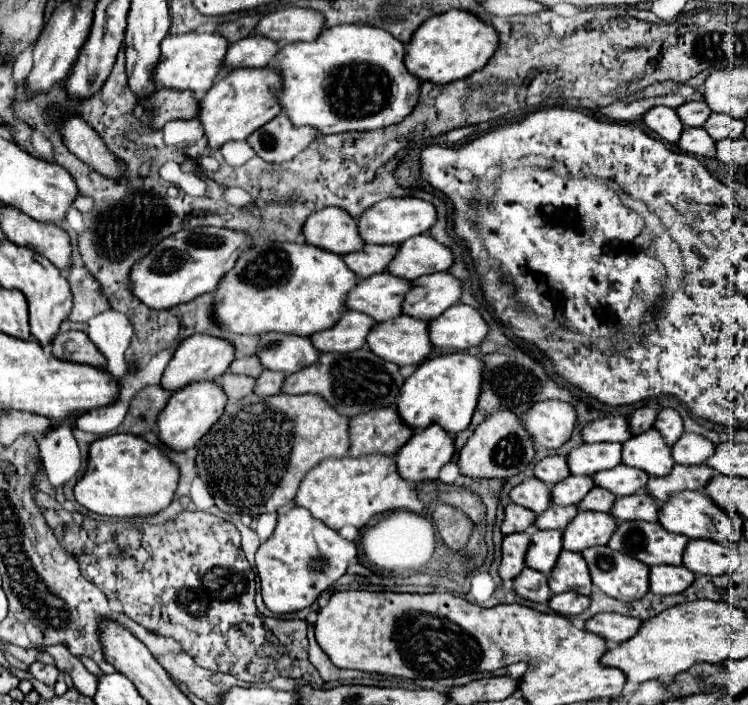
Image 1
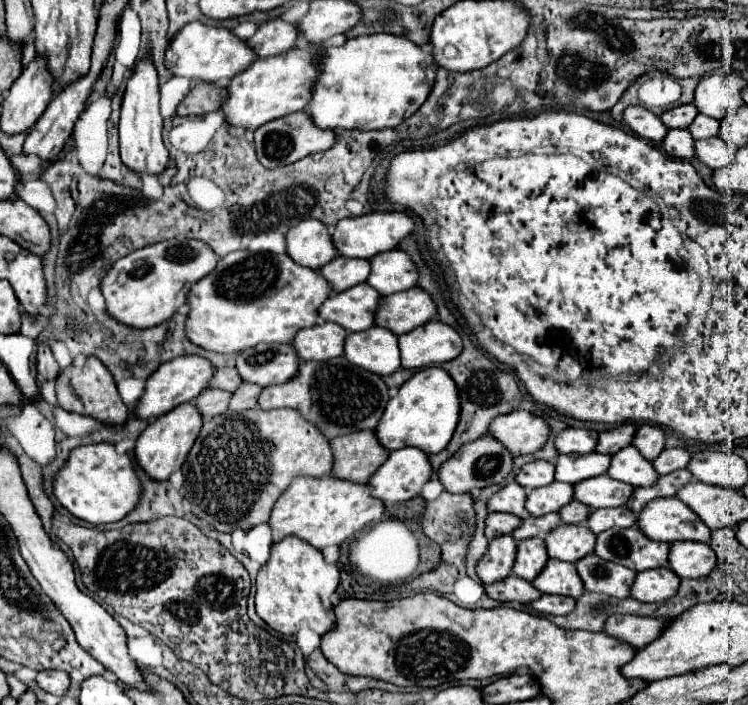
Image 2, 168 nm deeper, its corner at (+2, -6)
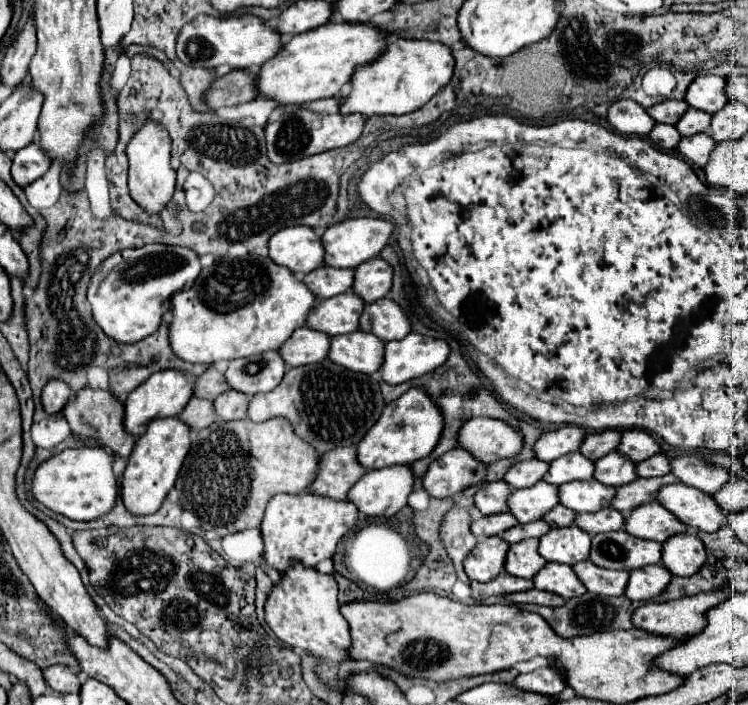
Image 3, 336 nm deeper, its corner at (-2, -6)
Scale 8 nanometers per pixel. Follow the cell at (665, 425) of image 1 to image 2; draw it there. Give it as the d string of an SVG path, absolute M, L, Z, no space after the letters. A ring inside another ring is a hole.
M642 424L632 440L632 444L640 450L640 454L644 458L648 458L650 462L654 458L658 458L658 454L664 450L664 444L666 444L666 436L664 436L664 430L660 426L654 426L654 424Z

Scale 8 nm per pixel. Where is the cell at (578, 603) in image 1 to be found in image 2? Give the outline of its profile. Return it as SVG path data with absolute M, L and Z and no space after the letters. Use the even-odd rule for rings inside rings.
M546 594L530 604L532 610L536 610L540 614L546 614L546 616L570 614L574 610L574 606L576 606L574 598L568 598L568 596L546 596Z

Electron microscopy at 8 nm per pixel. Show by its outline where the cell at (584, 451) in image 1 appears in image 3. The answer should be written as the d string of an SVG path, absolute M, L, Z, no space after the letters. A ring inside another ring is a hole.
M570 452L570 454L564 454L562 458L556 458L554 462L550 462L550 468L542 480L546 480L548 484L554 484L554 486L560 486L560 484L566 484L572 480L590 480L592 474L594 474L594 464L588 458L584 458L582 454Z

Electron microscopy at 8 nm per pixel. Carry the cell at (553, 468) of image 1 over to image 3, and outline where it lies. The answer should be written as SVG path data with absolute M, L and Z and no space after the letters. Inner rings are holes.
M542 460L516 462L504 474L504 482L508 482L512 488L528 488L528 486L534 486L534 482L540 482L546 470L548 470L548 462L542 462Z

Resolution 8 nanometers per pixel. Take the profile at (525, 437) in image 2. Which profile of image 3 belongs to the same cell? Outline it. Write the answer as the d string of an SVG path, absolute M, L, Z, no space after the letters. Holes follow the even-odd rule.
M470 418L464 422L462 430L458 432L458 446L468 450L478 462L482 464L492 464L496 458L510 458L516 456L522 448L522 436L510 428L508 424L504 424L502 420L494 420L494 418Z

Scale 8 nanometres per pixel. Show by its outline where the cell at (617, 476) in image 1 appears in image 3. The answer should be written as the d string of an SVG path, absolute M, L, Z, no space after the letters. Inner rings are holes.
M596 480L566 482L566 486L558 486L558 498L562 506L574 512L596 512L610 506L614 488L602 486Z

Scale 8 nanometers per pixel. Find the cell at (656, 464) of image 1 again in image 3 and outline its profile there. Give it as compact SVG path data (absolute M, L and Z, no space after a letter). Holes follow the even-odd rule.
M610 452L594 462L594 480L614 488L634 482L638 478L634 472L634 466L636 464L628 462L628 458L622 458L622 454Z

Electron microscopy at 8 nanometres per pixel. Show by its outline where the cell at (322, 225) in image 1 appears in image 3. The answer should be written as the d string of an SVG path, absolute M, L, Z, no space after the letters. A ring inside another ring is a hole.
M290 226L278 230L268 242L270 258L294 274L308 274L322 264L324 250L320 236L308 226Z

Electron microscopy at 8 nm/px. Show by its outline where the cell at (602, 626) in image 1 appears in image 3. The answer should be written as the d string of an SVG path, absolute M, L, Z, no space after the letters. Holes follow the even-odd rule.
M724 584L724 586L708 590L708 592L678 598L674 602L648 602L648 604L640 606L638 610L634 610L634 614L632 614L634 628L642 628L646 632L660 634L660 636L672 636L672 638L678 638L678 640L688 636L688 634L698 634L706 626L706 612L712 606L716 606L718 602L722 602L726 596L730 596L728 592L732 592L732 586Z

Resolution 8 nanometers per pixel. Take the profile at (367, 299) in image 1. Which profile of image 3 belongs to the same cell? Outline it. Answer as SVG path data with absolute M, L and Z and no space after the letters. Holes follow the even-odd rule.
M352 290L322 300L316 308L310 310L306 318L306 326L328 336L350 334L358 330L358 318L364 310L362 298L352 294Z

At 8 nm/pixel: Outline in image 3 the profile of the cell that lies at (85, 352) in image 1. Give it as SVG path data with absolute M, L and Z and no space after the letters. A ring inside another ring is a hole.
M84 388L76 394L74 402L68 402L64 408L64 418L70 424L70 430L76 438L80 440L88 440L94 438L102 444L102 448L112 450L112 454L120 456L120 458L128 458L132 448L134 448L134 438L124 430L124 406L112 396L112 392L108 390L92 390L92 388Z

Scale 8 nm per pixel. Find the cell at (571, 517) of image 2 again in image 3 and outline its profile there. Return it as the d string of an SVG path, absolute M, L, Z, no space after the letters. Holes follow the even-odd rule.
M554 506L548 514L544 514L542 516L542 520L546 522L546 524L550 524L550 526L560 526L560 528L564 528L564 526L572 526L574 524L574 512L570 510L570 508L564 508L564 506Z

